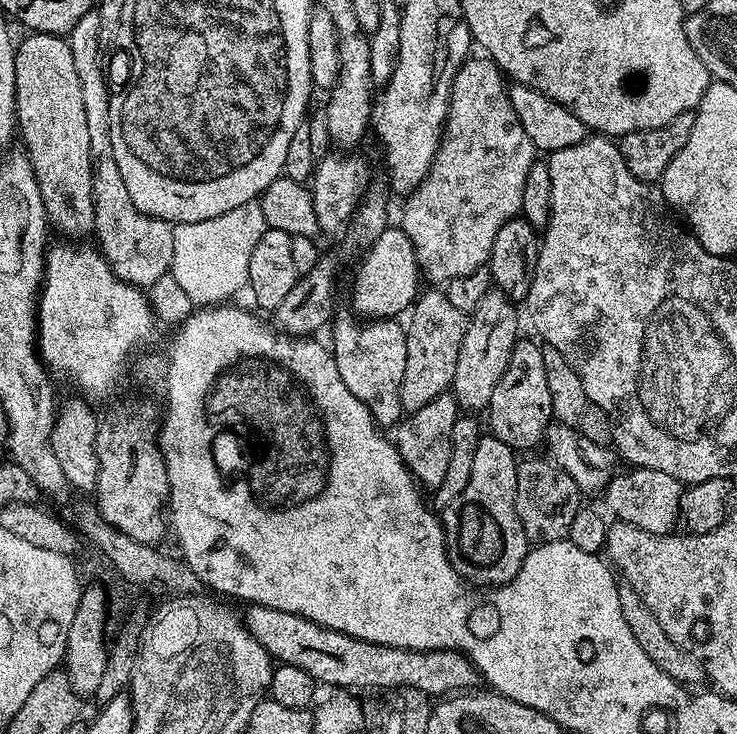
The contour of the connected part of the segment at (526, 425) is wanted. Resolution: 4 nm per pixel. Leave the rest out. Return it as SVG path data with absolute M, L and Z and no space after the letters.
M517 339L514 350L510 354L510 366L506 366L506 374L502 374L498 386L494 386L494 395L491 396L486 409L488 424L492 427L489 428L491 435L497 436L502 442L506 442L506 446L510 446L514 450L521 450L520 448L539 449L536 447L539 444L541 447L545 443L546 433L553 423L550 385L546 382L546 365L542 362L542 347L535 339L532 340Z

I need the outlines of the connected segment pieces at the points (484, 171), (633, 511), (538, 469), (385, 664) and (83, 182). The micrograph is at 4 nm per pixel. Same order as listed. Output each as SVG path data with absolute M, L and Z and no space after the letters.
M487 58L465 60L452 83L448 122L444 126L440 149L436 151L436 161L427 178L403 201L404 213L398 220L398 227L404 231L406 238L410 238L423 279L432 283L429 285L444 286L449 280L470 274L470 270L485 267L490 250L494 250L498 230L502 230L507 220L521 215L526 174L530 174L530 166L537 163L538 153L526 130L522 130L518 114L514 114L508 90L506 77L494 61Z
M632 466L624 471L628 472L617 471L608 487L603 489L607 511L612 511L616 520L638 526L638 530L646 530L650 534L666 536L675 533L682 520L680 500L684 496L685 485L678 478L670 478L670 474L662 474L662 470Z
M540 454L529 455L529 460L521 459L516 465L516 509L522 530L533 545L567 540L574 514L582 507L582 493L566 470L536 455Z
M248 604L245 609L242 612L245 628L267 650L273 661L298 666L321 685L333 684L331 687L336 690L391 690L414 686L429 698L443 698L449 694L475 689L482 680L476 665L454 650L415 652L409 648L366 642L345 632L323 628L321 624L307 620L305 616L290 614L286 610L278 610L265 604Z
M32 32L24 41L15 45L16 57L14 58L14 78L16 79L16 123L18 136L24 139L23 151L28 157L34 170L34 178L38 182L38 190L42 190L42 202L48 211L48 219L64 232L69 232L69 237L84 236L93 231L96 226L94 220L94 182L92 181L92 151L90 150L90 129L86 127L86 109L82 103L82 82L78 82L78 70L74 70L74 54L70 54L70 46L64 36L55 36L49 32Z

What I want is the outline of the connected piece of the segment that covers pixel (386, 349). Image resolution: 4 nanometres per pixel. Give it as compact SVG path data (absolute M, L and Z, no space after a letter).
M352 314L347 315L337 315L330 324L330 333L332 332L330 351L336 360L338 374L342 374L342 382L346 382L350 394L354 394L354 398L358 398L368 407L370 414L376 419L377 425L395 426L402 419L400 383L402 376L406 374L406 338L408 337L405 325L399 324L401 321L396 318L368 318L363 320Z

